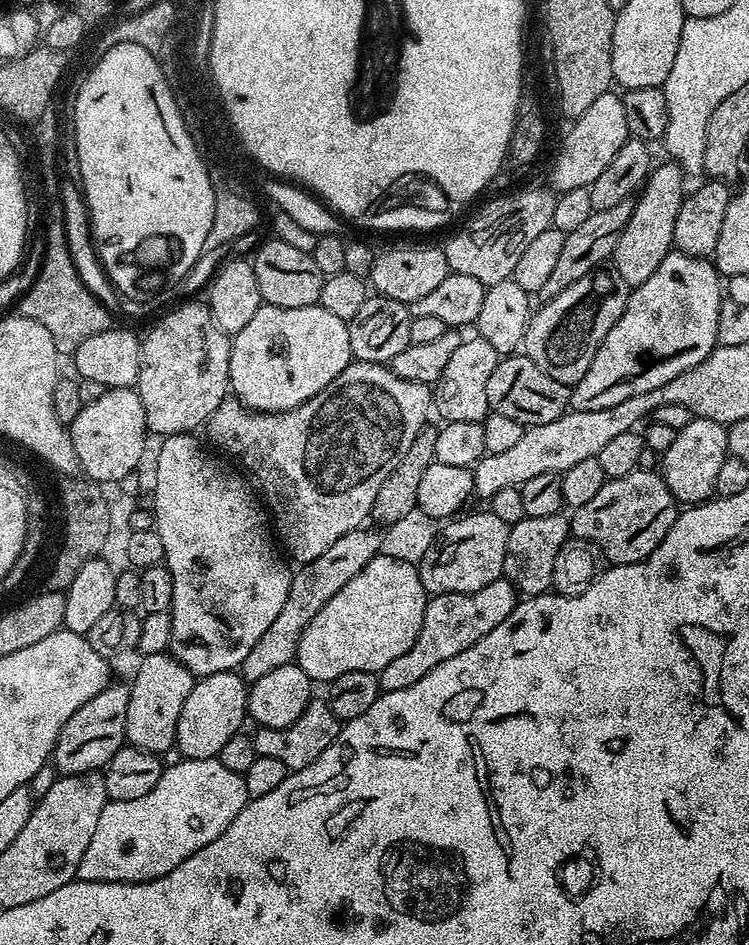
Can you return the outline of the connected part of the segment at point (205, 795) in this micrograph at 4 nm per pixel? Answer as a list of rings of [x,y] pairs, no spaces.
[[[219,758],[210,760],[177,759],[177,764],[168,764],[158,778],[158,786],[150,790],[142,798],[130,798],[130,802],[109,800],[108,805],[98,814],[98,827],[94,830],[94,838],[90,838],[90,846],[86,846],[86,854],[82,854],[82,862],[78,862],[77,877],[90,882],[122,882],[123,884],[141,884],[154,878],[162,878],[170,874],[190,854],[202,850],[218,834],[238,818],[250,799],[246,790],[246,782],[241,773],[226,770]]]

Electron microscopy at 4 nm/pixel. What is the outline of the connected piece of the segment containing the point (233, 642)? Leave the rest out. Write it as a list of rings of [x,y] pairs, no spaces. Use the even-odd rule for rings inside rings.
[[[185,434],[182,436],[166,436],[162,439],[162,450],[158,450],[154,481],[154,489],[156,488],[156,492],[154,491],[154,530],[162,538],[166,567],[170,570],[174,582],[174,598],[170,609],[172,625],[170,626],[168,647],[171,655],[175,656],[178,663],[189,668],[193,677],[199,678],[239,669],[240,663],[246,658],[246,654],[250,654],[250,650],[254,650],[254,642],[258,642],[258,638],[262,638],[262,634],[266,634],[266,630],[270,630],[274,618],[278,618],[282,606],[286,606],[286,598],[290,594],[293,569],[284,565],[285,557],[270,531],[269,513],[266,511],[261,497],[254,491],[253,485],[235,467],[232,467],[233,469],[227,468],[223,464],[223,462],[225,463],[223,459],[220,459],[220,461],[215,460],[212,456],[207,456],[200,449],[200,444],[195,440],[196,438],[195,435]]]

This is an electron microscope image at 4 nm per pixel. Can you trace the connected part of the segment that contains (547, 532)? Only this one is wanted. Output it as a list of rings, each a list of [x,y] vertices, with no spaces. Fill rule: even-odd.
[[[555,512],[546,514],[546,518],[525,516],[522,522],[508,529],[503,579],[511,582],[521,597],[545,595],[552,588],[554,558],[558,558],[558,550],[562,550],[569,538],[570,520],[567,515]]]

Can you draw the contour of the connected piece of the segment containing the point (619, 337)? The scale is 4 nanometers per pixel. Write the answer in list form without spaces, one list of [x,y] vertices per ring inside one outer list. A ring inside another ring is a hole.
[[[675,250],[668,252],[658,270],[654,270],[646,282],[631,289],[624,312],[618,322],[614,322],[610,334],[602,338],[586,374],[582,374],[580,381],[571,389],[571,407],[577,412],[606,410],[606,406],[618,406],[618,402],[626,402],[626,398],[634,398],[634,394],[658,390],[658,386],[666,386],[670,378],[678,378],[678,374],[698,366],[698,362],[705,360],[717,347],[721,303],[722,277],[711,259],[687,256]]]

